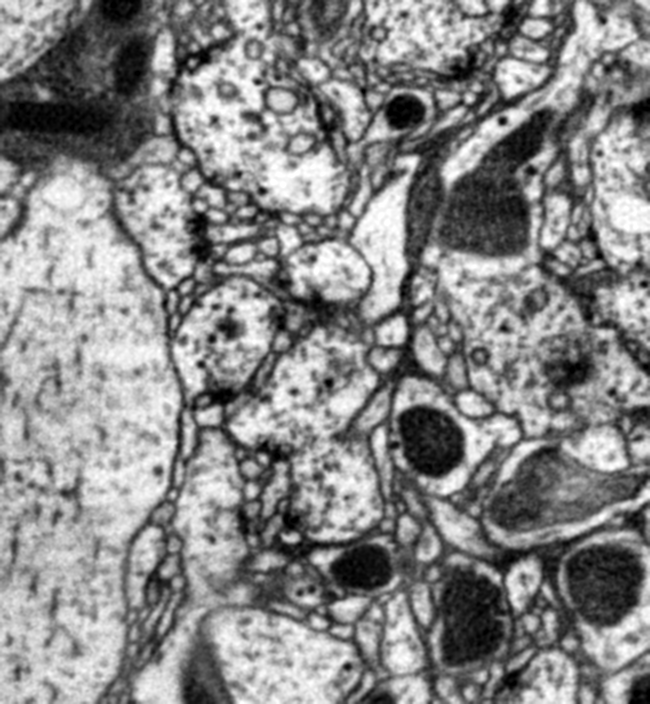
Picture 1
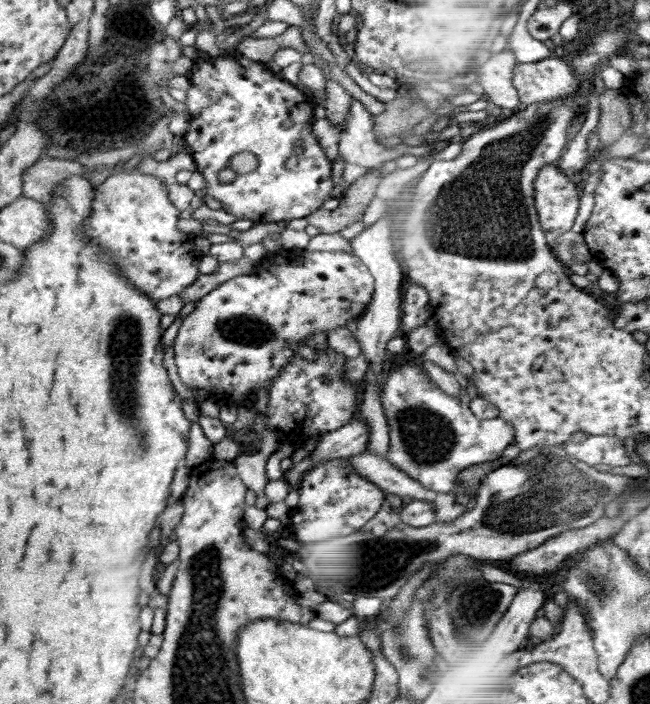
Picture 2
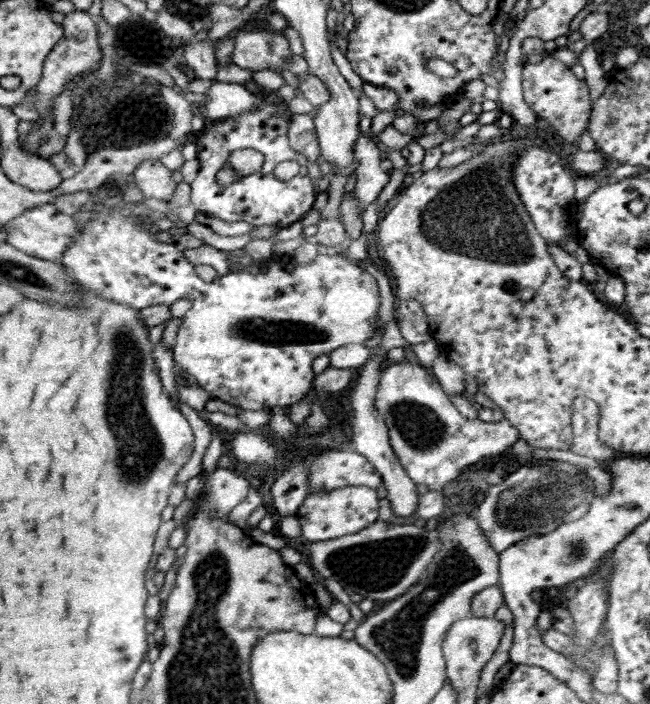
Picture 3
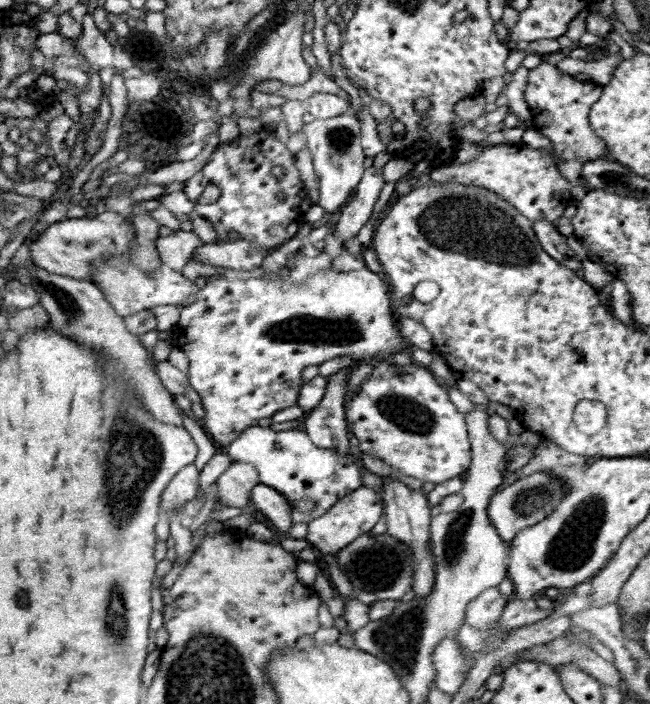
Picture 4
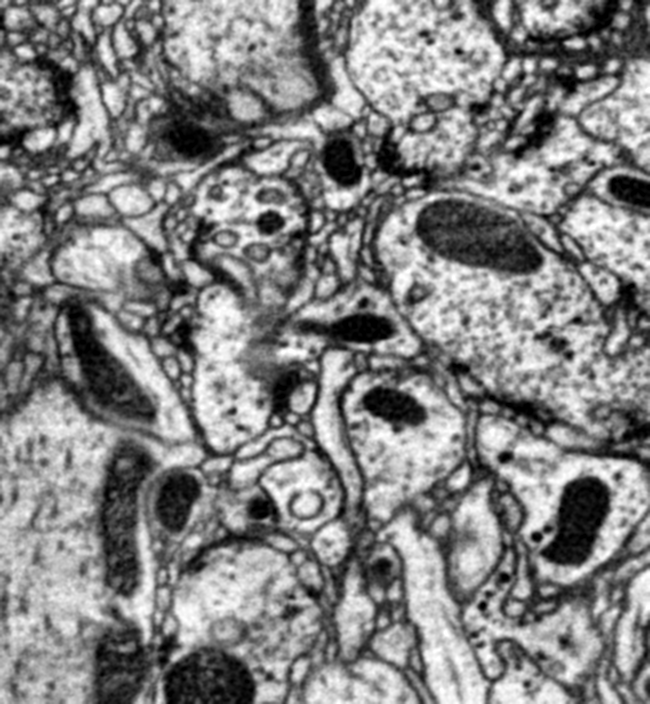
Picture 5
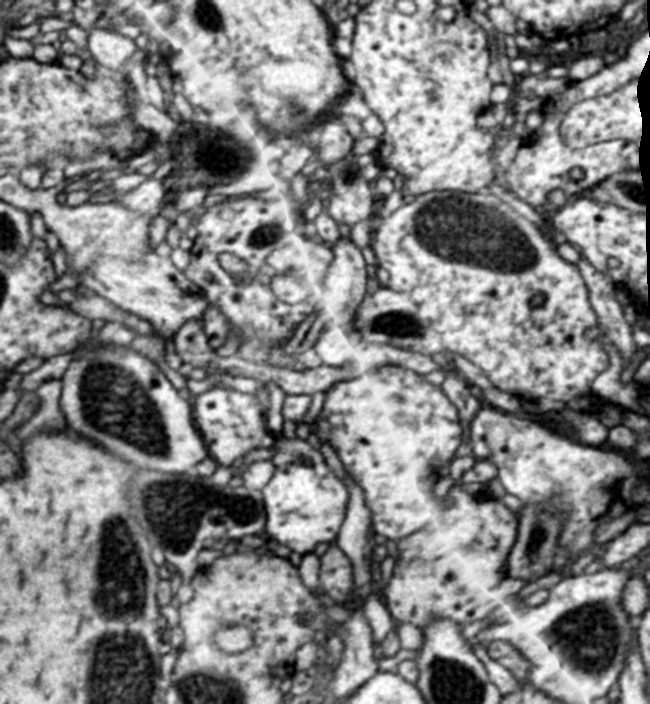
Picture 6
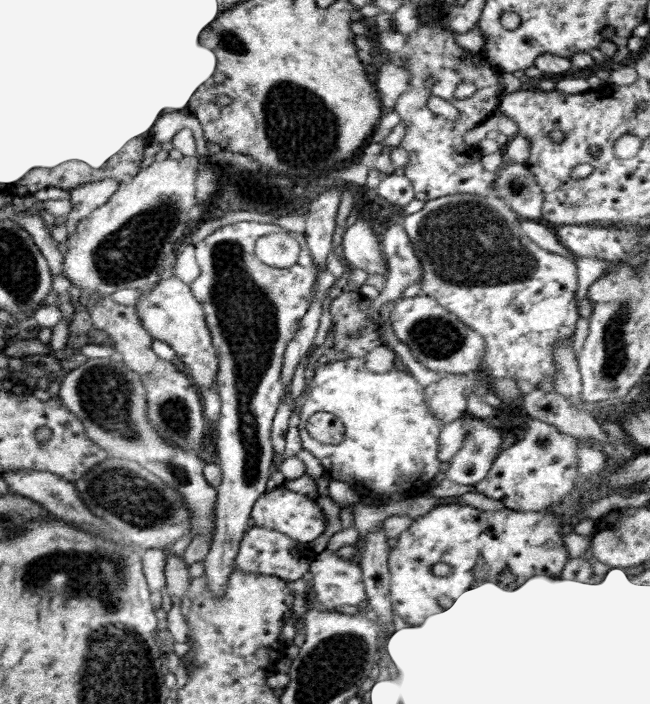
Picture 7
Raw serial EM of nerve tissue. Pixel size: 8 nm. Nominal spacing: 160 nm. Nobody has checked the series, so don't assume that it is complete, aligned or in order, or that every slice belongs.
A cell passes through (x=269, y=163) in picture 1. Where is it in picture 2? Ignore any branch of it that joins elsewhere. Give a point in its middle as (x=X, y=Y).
(x=253, y=111)

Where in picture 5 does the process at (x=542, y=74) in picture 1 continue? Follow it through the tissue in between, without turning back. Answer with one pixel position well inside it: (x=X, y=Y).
(x=532, y=180)

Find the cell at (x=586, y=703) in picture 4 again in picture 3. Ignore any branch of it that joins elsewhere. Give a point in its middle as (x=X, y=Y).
(x=546, y=561)

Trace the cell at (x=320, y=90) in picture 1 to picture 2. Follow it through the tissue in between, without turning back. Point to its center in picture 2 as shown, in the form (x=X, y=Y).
(x=358, y=146)

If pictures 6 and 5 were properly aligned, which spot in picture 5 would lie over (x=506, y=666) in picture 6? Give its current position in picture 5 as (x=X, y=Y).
(x=503, y=661)

